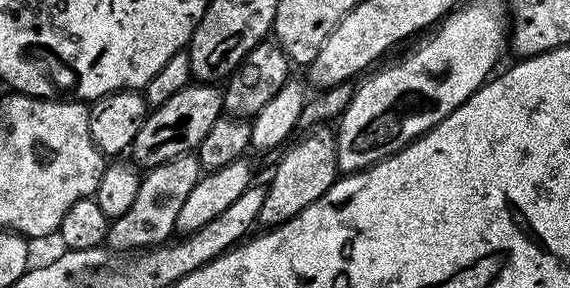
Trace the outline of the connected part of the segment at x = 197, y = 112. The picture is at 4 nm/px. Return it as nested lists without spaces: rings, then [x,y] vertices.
[[[190,84],[182,92],[174,92],[166,104],[155,107],[138,128],[130,147],[130,158],[137,167],[161,166],[183,154],[196,152],[206,134],[224,109],[224,91],[216,84]]]

